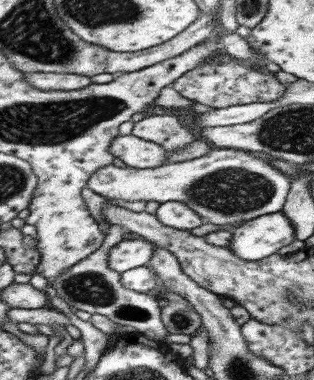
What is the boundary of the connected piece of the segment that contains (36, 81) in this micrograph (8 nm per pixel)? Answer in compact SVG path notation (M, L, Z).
M54 72L25 73L24 81L44 91L73 91L91 84L88 76Z

